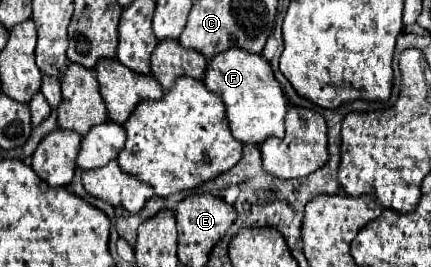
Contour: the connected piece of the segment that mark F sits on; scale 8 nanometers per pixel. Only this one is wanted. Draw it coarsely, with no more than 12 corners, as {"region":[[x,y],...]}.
{"region":[[230,47],[202,81],[232,135],[284,135],[286,97],[260,53]]}

